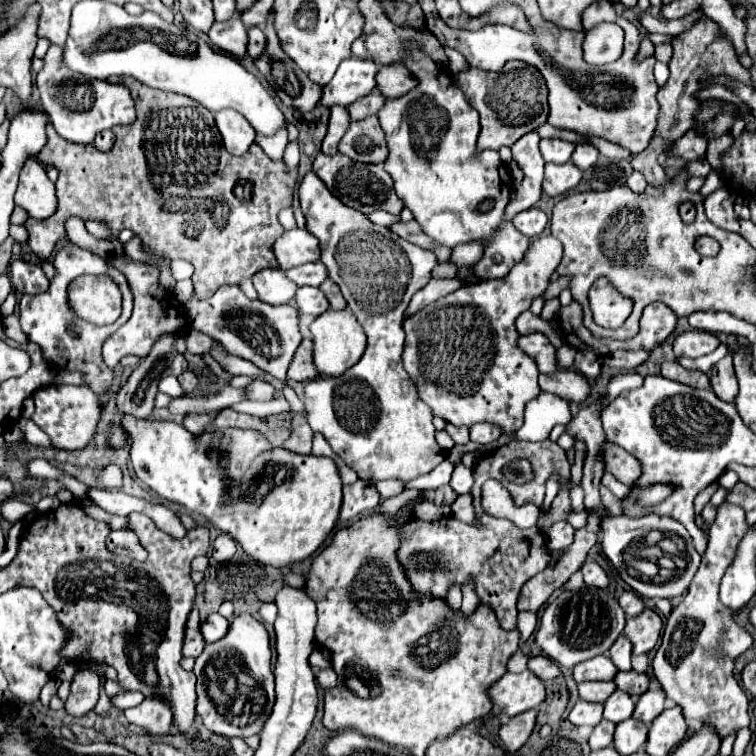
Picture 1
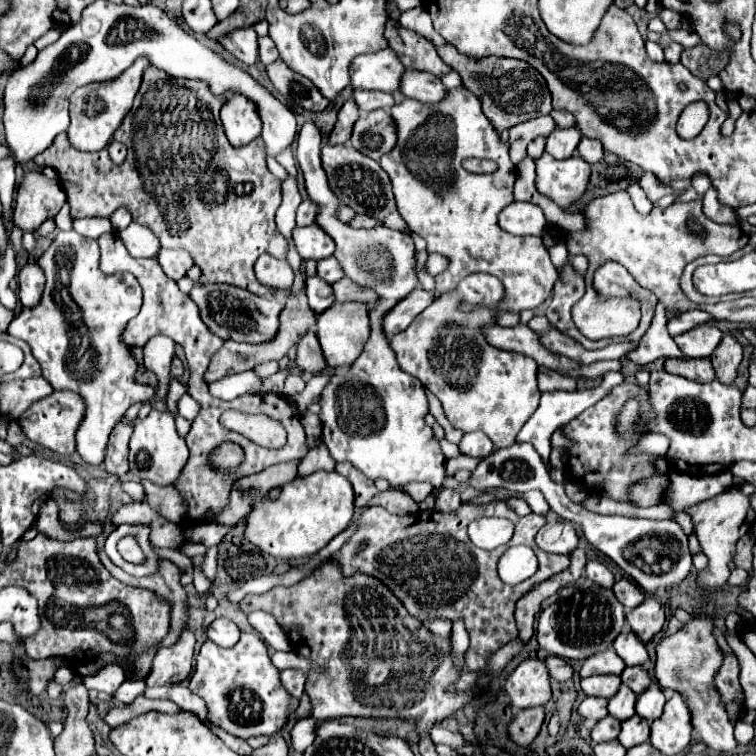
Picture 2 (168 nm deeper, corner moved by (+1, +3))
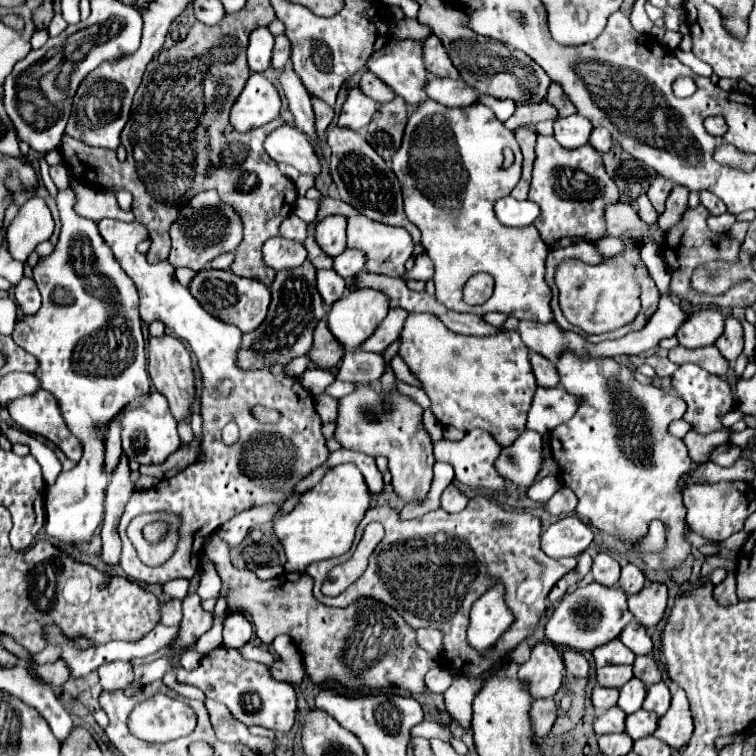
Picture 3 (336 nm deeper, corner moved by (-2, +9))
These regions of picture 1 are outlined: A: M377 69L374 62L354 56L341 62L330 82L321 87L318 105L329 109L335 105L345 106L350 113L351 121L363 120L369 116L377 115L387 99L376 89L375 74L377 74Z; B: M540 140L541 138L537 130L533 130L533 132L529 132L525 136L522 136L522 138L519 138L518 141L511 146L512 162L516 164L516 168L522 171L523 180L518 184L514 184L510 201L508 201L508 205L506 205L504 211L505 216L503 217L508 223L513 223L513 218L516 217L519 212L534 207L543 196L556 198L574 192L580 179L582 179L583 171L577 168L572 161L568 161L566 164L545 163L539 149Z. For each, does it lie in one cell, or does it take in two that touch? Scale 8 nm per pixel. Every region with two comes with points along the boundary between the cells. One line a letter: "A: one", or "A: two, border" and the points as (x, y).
A: two, border (376, 91), (372, 90), (359, 97), (347, 107)
B: two, border (545, 163), (542, 180), (542, 192), (544, 195)

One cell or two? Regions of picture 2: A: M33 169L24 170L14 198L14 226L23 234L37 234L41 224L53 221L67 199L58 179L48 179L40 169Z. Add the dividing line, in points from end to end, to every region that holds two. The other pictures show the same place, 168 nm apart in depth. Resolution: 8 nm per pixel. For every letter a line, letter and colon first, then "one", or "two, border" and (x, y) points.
A: one

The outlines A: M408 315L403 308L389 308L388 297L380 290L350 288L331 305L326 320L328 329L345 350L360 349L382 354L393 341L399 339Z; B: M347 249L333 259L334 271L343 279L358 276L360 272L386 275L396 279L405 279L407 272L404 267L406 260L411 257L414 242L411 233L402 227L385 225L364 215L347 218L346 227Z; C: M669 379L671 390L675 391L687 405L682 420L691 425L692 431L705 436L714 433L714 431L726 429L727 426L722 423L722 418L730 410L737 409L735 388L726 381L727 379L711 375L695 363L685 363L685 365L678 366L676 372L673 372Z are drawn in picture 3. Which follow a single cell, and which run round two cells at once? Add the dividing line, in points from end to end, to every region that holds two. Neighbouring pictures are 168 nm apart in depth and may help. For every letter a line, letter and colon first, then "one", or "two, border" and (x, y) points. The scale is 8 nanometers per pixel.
A: two, border (388, 307), (386, 315), (375, 328), (375, 331), (359, 348)
B: two, border (347, 248), (357, 248), (363, 254), (365, 258), (364, 270)
C: one

